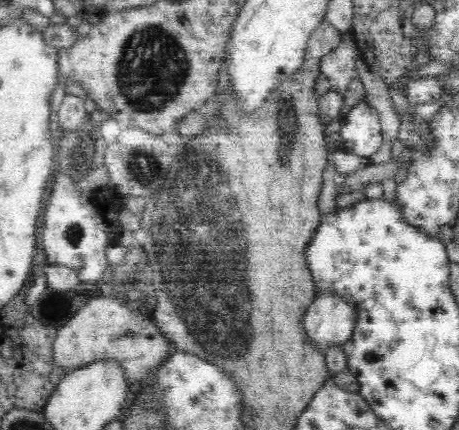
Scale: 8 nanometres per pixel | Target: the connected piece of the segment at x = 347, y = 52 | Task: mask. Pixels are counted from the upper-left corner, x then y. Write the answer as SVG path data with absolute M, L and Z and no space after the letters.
M342 37L340 45L330 54L322 57L319 74L324 75L330 83L329 91L345 95L348 85L357 77L355 56L359 54L352 37Z

